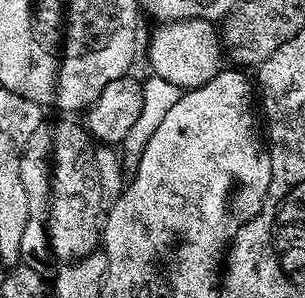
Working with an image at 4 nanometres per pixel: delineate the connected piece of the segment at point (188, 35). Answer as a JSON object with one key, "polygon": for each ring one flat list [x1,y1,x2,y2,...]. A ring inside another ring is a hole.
{"polygon":[[173,20,160,23,151,32,151,41,147,44,147,60,151,63,150,71,154,75,165,78,165,82,173,82,173,86,181,90,200,88,224,67,225,53,221,43,220,29,209,20]]}

